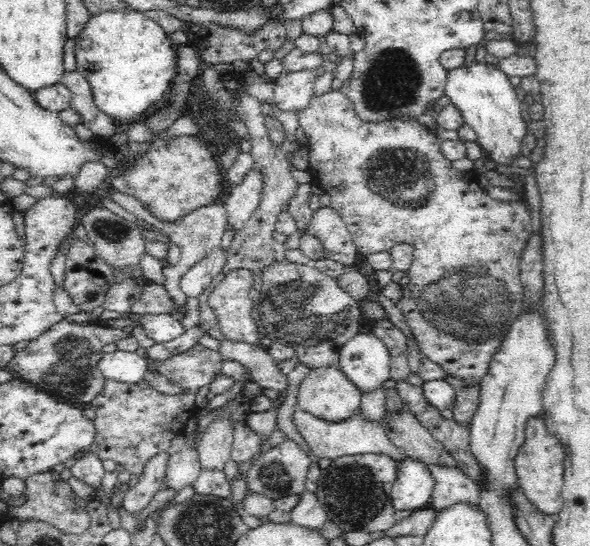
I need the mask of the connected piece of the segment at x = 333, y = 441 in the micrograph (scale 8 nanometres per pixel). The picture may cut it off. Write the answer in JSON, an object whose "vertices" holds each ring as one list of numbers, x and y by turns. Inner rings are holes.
{"vertices":[[300,408,296,409,296,413,293,415,293,422,306,440,312,453,319,458,325,457,332,461,345,455,377,453,390,456,391,459,398,460,398,462,407,459,406,452,392,443,388,434,386,434,385,426,382,426,379,421,366,420,362,417,360,411,351,415,348,419,339,422,329,422]]}

